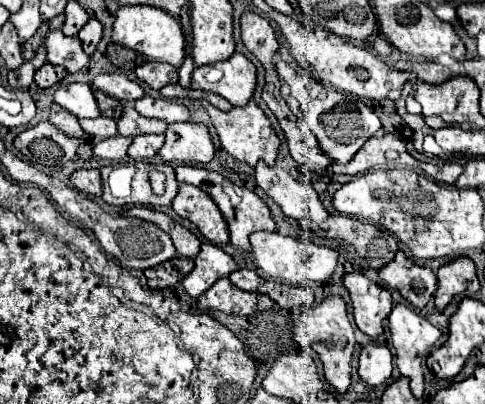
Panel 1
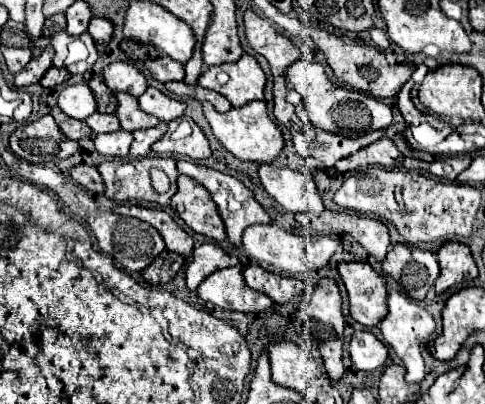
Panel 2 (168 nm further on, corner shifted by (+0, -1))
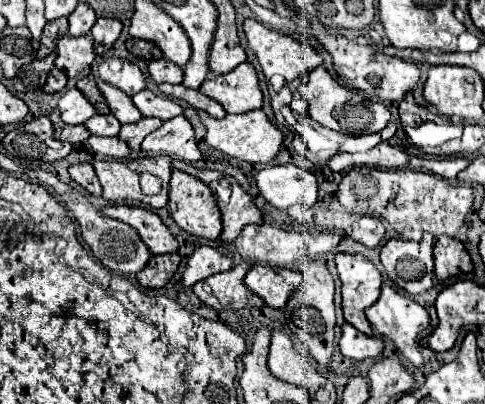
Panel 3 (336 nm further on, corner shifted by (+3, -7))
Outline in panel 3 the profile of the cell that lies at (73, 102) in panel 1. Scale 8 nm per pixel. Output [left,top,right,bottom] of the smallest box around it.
[58,88,96,124]

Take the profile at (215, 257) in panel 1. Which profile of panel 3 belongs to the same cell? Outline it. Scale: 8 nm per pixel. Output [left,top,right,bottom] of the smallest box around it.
[182,246,234,288]

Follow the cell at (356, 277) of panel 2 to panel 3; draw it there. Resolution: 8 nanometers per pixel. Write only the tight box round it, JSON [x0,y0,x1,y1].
[336,254,380,336]

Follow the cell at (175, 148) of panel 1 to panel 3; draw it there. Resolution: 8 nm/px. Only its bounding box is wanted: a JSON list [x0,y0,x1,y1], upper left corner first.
[142,116,202,162]

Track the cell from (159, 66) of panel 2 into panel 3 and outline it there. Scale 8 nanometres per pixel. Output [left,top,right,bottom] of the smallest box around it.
[148,58,182,84]

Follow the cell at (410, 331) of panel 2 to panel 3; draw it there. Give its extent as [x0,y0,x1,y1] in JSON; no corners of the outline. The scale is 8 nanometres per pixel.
[366,284,432,368]

